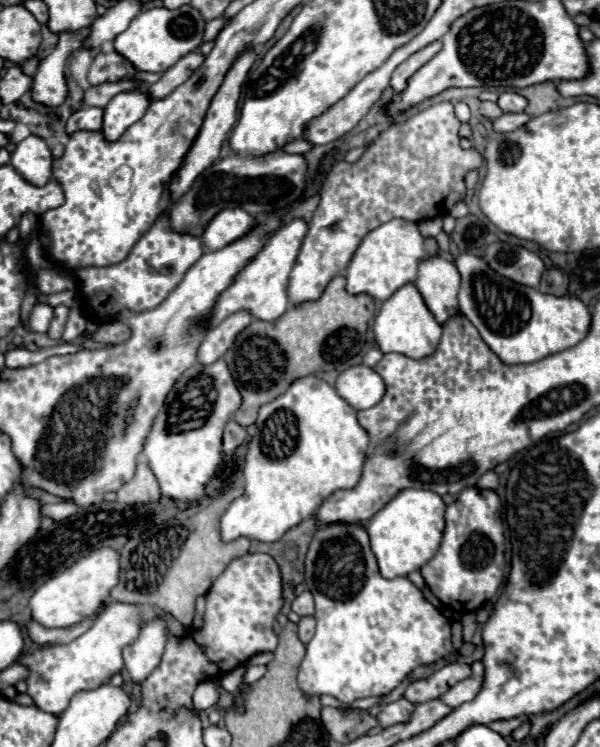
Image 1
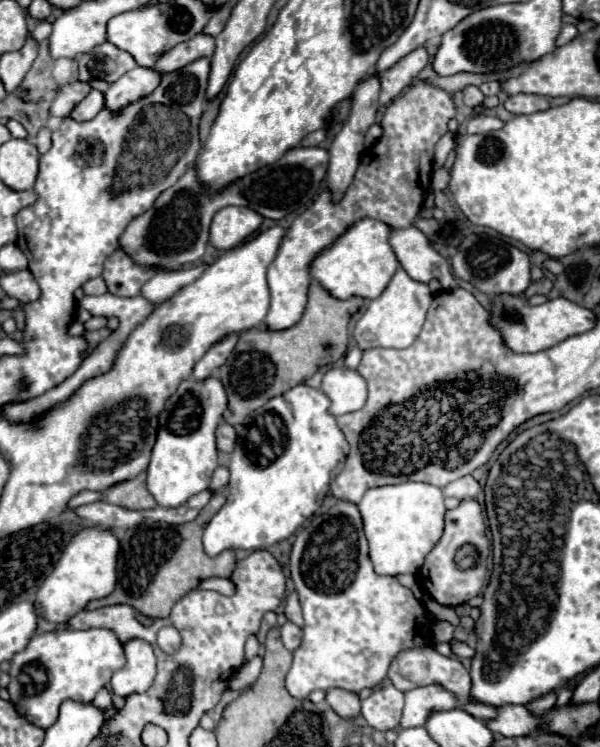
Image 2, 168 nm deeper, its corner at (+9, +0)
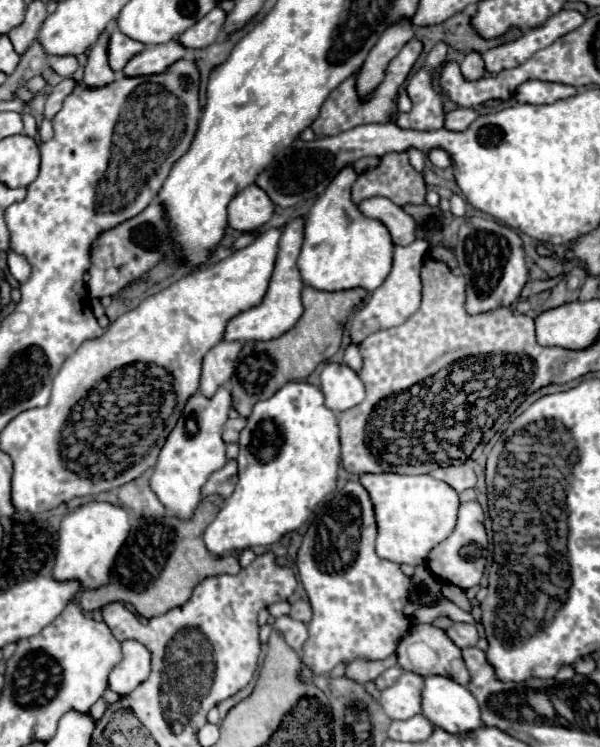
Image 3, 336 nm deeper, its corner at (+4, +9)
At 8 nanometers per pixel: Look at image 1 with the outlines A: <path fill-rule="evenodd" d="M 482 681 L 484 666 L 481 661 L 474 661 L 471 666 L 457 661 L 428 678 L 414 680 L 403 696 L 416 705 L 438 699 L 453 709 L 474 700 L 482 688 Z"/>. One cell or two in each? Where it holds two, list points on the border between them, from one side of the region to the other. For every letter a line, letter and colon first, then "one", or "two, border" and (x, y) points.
A: two, border (471, 666), (470, 674), (466, 678), (454, 683), (436, 698)

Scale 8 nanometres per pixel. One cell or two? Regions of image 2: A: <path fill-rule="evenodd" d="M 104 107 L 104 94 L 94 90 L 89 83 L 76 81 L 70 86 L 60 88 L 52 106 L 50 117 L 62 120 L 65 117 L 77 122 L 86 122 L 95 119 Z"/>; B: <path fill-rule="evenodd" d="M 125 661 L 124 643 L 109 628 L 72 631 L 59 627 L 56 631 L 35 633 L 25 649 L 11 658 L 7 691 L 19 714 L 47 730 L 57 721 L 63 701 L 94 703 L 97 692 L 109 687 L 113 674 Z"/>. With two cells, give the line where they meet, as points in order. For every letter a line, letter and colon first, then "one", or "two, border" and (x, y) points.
A: two, border (92, 89), (70, 112), (70, 116)
B: one

